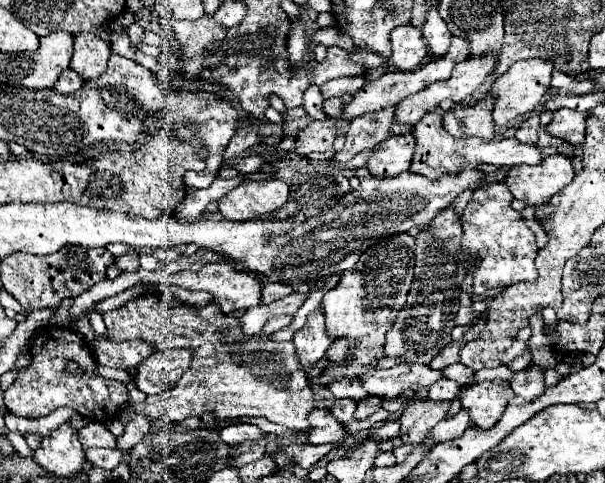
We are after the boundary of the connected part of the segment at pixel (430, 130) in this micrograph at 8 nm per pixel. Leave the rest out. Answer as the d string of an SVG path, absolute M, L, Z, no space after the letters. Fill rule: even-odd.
M426 113L416 125L414 125L414 139L416 139L416 153L410 165L412 173L424 175L428 179L438 179L442 173L456 175L466 169L476 169L480 163L496 163L496 165L536 165L536 161L542 159L542 153L536 145L522 145L518 139L480 139L480 137L452 137L442 127L442 115L440 113Z

